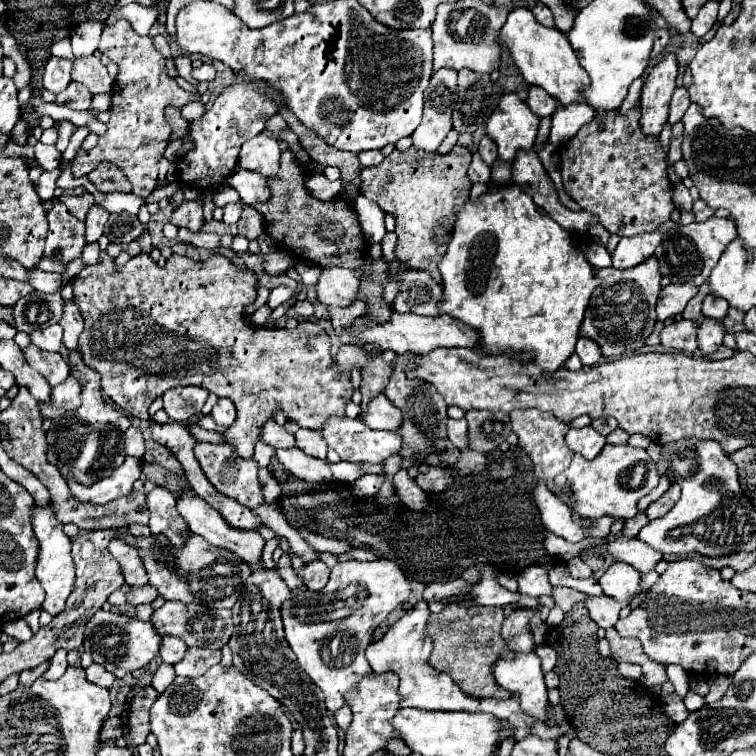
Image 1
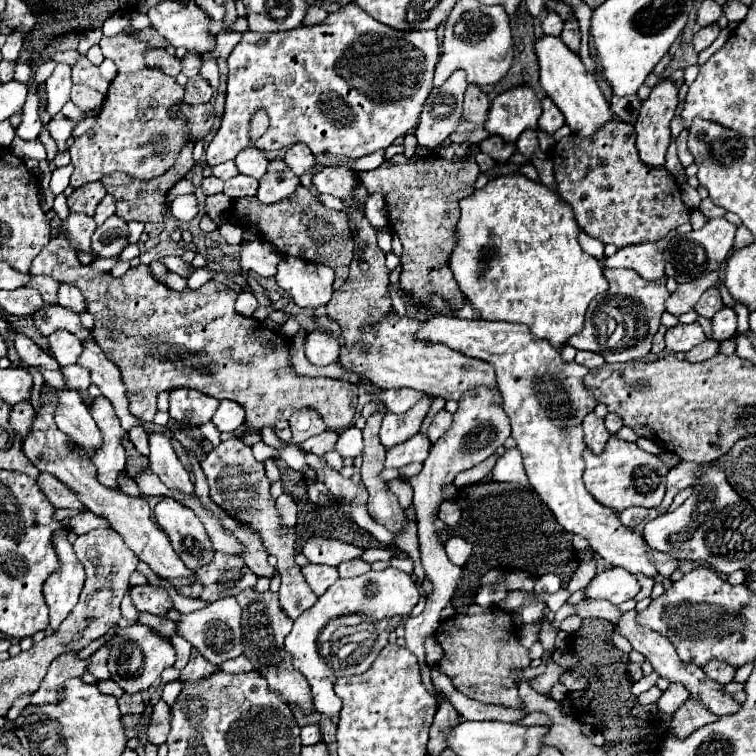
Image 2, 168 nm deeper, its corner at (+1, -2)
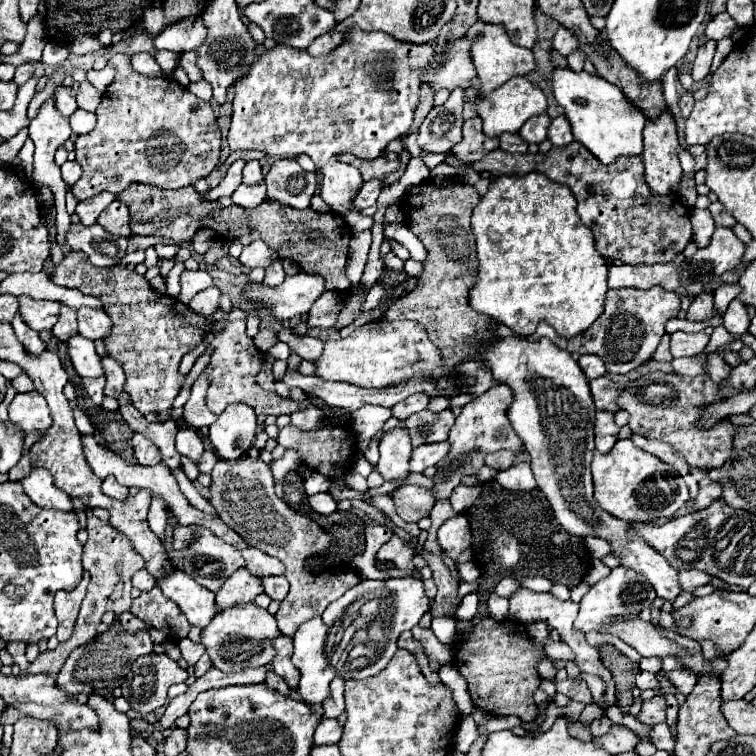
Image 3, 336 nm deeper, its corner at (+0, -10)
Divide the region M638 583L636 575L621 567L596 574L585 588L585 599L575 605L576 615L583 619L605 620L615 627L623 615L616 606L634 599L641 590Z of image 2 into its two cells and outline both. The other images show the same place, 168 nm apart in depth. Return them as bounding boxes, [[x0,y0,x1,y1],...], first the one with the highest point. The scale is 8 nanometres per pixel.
[[585,567,640,606],[575,599,623,627]]

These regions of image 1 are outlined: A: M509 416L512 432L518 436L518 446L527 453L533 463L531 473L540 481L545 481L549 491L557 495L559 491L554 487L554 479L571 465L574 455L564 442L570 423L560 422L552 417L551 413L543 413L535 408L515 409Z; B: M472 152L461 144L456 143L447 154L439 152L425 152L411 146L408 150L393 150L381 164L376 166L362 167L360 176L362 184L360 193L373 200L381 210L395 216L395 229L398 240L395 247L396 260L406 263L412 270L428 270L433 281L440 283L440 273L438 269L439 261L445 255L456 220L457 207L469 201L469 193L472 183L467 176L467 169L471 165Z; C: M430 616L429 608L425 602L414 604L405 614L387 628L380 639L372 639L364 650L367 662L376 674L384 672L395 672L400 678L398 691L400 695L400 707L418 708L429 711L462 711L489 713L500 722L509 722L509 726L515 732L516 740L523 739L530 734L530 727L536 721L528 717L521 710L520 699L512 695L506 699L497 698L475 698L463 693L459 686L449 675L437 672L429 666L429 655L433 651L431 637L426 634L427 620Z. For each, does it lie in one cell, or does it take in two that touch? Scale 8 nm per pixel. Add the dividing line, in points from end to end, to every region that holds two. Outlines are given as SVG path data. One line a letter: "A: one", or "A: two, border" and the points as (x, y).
A: one
B: one
C: one

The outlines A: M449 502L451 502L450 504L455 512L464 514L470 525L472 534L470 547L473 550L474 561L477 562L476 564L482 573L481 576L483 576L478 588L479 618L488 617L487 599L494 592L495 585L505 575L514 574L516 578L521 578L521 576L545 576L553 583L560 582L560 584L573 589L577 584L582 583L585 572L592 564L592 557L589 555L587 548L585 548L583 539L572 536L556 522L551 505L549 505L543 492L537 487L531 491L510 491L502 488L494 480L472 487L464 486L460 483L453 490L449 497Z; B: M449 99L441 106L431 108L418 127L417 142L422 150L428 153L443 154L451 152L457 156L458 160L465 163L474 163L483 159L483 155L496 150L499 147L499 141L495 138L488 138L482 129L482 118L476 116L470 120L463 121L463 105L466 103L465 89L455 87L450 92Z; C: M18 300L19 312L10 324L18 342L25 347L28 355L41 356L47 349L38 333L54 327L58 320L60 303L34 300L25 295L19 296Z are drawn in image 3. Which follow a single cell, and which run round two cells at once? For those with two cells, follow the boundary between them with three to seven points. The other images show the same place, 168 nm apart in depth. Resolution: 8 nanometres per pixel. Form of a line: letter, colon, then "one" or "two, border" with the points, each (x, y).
A: two, border (481, 484), (481, 492), (477, 500), (462, 513)
B: two, border (464, 121), (461, 127), (461, 138), (449, 150)
C: two, border (19, 313), (19, 317), (37, 333)

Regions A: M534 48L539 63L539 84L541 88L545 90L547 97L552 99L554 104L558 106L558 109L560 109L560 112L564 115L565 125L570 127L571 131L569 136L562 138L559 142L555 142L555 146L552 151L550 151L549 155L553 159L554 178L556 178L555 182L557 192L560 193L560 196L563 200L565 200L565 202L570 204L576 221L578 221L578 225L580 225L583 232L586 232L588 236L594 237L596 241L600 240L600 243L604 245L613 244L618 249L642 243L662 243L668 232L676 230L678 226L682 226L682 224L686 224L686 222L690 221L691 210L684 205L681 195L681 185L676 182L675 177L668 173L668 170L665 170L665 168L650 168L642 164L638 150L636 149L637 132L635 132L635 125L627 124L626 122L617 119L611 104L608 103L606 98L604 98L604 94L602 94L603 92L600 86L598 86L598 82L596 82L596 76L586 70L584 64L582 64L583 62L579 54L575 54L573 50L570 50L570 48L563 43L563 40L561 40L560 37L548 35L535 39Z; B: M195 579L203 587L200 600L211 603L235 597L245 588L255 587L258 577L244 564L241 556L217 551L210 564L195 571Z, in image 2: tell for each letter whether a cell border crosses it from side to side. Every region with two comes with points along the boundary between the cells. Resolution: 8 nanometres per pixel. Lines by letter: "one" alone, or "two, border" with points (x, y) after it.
A: two, border (616, 119), (604, 123), (591, 135), (580, 136), (570, 133)
B: one

